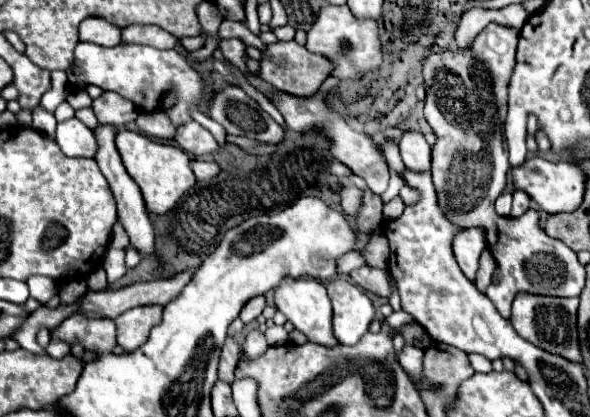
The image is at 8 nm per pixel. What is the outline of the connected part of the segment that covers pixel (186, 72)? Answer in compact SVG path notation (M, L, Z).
M78 44L74 50L74 64L70 68L70 84L74 90L86 90L88 86L100 86L102 90L118 92L122 98L134 102L138 110L152 112L162 110L160 100L168 90L176 90L178 104L166 114L170 116L174 126L180 126L190 120L188 106L198 104L202 98L202 78L194 70L188 56L176 50L158 50L150 46L134 46L134 44L118 44L118 48L98 48L94 44Z

